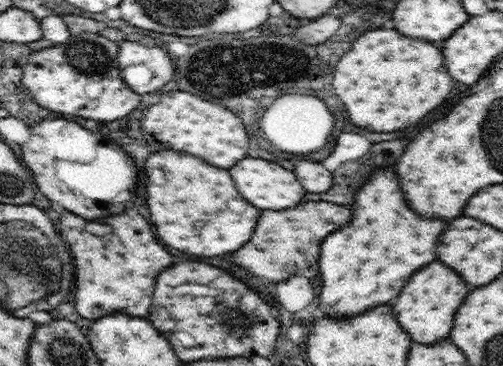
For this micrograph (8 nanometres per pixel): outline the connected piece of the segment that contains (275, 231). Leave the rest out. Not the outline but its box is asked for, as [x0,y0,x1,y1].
[231,201,351,283]

